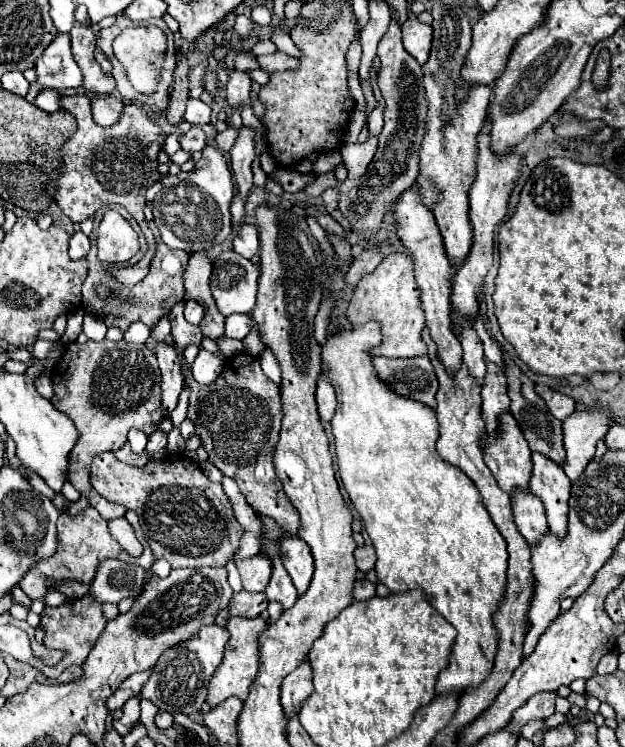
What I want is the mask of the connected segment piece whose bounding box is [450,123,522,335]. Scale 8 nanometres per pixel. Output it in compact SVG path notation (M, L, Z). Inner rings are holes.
M490 123L484 125L482 133L478 135L478 169L476 169L476 179L470 187L470 221L474 227L474 243L472 243L472 251L468 255L468 259L464 261L464 265L458 269L456 277L454 277L454 285L452 285L452 329L458 333L462 333L462 329L472 327L470 319L476 317L480 313L480 301L478 295L482 293L482 285L484 285L484 277L488 275L490 267L492 267L492 249L494 249L494 229L496 225L504 219L506 209L508 209L508 197L514 189L514 181L518 177L518 169L520 169L520 161L522 157L518 153L514 155L504 155L498 157L490 151Z

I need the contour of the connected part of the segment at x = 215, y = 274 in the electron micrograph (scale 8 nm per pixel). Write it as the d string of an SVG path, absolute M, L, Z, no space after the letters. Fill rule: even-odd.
M222 251L214 259L210 289L222 315L250 313L256 303L258 267L236 251Z

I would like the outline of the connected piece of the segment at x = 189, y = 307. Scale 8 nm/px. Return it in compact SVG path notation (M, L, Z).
M186 301L184 317L186 317L188 323L200 325L200 321L202 321L202 317L204 317L204 307L202 307L198 301Z

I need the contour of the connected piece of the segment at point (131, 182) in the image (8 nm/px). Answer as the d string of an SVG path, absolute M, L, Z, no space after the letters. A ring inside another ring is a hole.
M66 95L60 101L60 109L64 113L74 115L78 129L76 133L66 141L66 145L60 147L60 177L56 183L54 201L62 209L66 217L70 217L74 223L84 221L86 217L94 215L104 205L122 205L140 225L142 233L148 239L148 253L142 261L138 261L132 267L126 267L124 271L112 271L114 277L124 285L136 285L148 275L150 261L156 255L156 241L152 231L148 229L148 223L144 219L144 205L146 205L146 191L162 177L158 171L158 153L162 151L160 137L164 135L160 125L140 107L130 103L124 109L122 119L112 127L100 127L92 119L90 111L90 97L88 95Z

